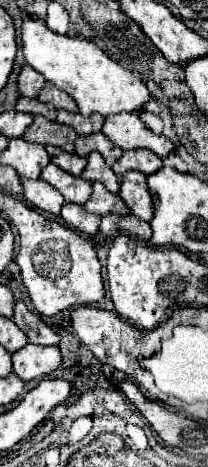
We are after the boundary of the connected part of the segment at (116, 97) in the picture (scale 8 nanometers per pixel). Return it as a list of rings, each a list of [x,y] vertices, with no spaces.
[[[27,16],[21,24],[23,56],[29,66],[45,76],[47,82],[55,84],[59,90],[67,92],[79,106],[83,116],[99,112],[101,116],[119,114],[119,112],[137,112],[151,98],[145,84],[133,76],[129,70],[113,62],[97,44],[85,40],[83,36],[59,36],[49,30],[45,22]]]

